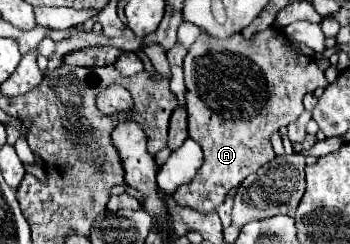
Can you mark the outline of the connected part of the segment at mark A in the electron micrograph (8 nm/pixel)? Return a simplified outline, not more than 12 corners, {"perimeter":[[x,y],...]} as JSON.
{"perimeter":[[277,28],[201,34],[183,60],[205,160],[177,204],[215,210],[329,86]]}

